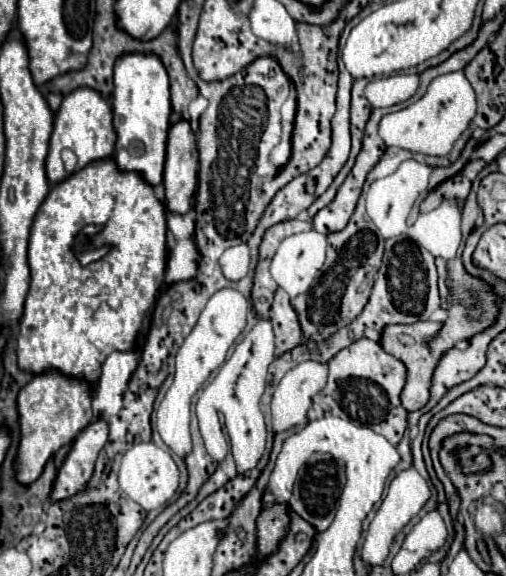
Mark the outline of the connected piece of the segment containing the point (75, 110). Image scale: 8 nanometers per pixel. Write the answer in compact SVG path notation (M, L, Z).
M78 88L74 92L70 92L62 100L62 106L56 112L56 118L54 118L54 132L52 132L52 138L50 138L50 152L48 152L48 158L46 158L46 176L48 176L48 180L52 184L60 184L68 178L68 176L64 176L64 164L60 160L60 152L64 148L70 148L76 154L76 158L78 158L76 170L82 170L90 162L110 158L114 154L114 142L116 142L116 132L112 128L110 102L106 98L102 98L96 90L90 90L90 88Z

